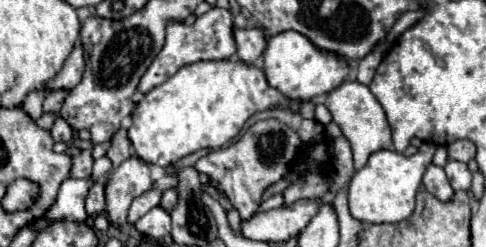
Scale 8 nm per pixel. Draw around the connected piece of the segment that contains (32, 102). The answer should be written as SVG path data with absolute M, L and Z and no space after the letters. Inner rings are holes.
M32 92L32 94L26 98L22 110L26 110L32 120L38 120L38 118L42 118L42 114L44 114L44 112L40 112L42 100L44 100L44 94L42 94L42 92Z

